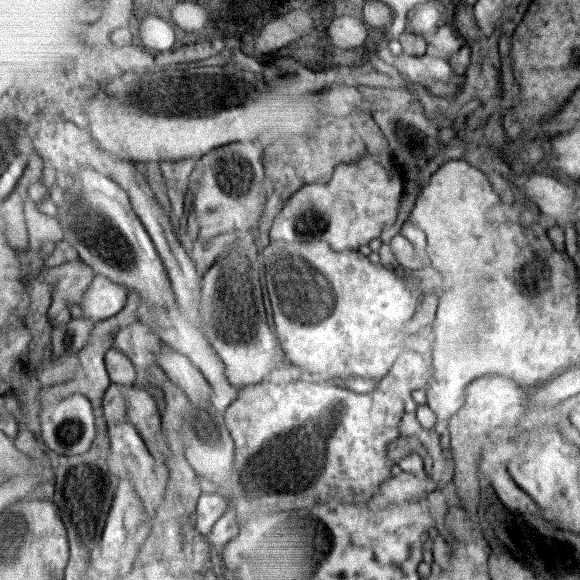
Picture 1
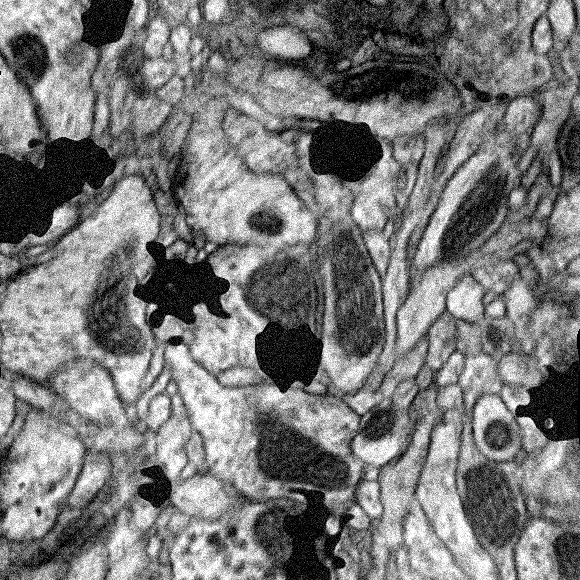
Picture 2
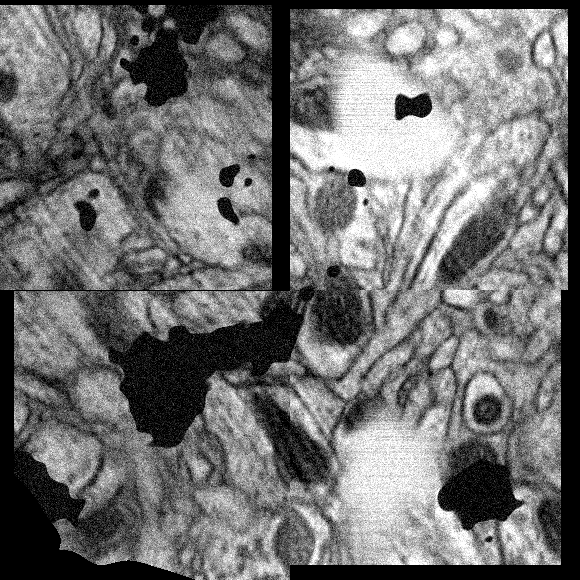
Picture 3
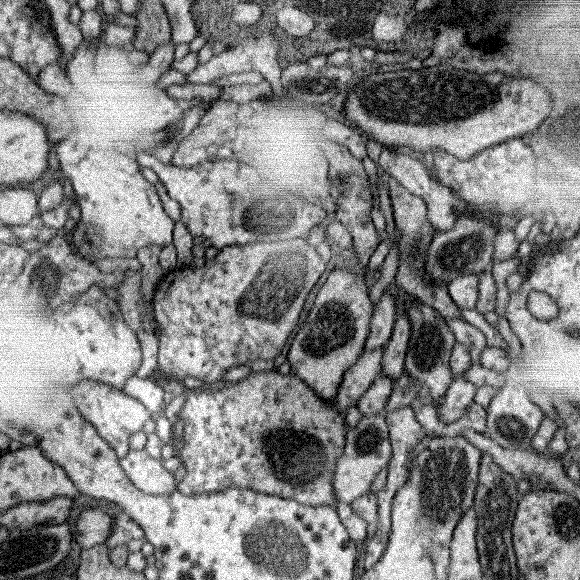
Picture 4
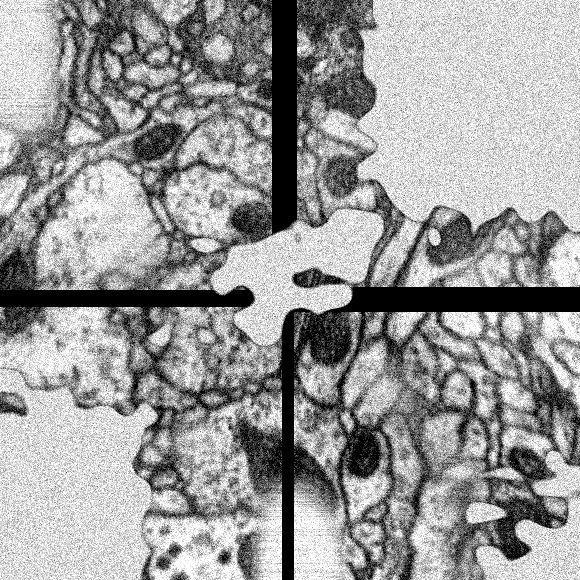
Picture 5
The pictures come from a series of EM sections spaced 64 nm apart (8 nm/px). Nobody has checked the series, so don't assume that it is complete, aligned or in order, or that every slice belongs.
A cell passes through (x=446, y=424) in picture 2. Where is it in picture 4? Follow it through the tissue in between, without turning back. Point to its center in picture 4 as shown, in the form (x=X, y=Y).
(x=441, y=485)

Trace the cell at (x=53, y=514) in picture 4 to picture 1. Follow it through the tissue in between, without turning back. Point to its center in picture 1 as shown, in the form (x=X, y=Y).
(x=513, y=497)

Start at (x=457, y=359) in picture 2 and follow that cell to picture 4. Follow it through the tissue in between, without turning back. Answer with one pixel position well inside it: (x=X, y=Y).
(x=460, y=363)

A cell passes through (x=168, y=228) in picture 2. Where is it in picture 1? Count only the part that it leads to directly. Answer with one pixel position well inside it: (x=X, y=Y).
(x=410, y=232)

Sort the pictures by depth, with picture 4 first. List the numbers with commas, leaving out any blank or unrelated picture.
4, 5, 1, 3, 2

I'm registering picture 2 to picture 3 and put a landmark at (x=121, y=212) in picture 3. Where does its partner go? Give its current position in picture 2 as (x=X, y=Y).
(x=151, y=215)

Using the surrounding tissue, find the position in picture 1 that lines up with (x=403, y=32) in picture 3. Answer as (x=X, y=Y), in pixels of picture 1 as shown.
(x=158, y=27)

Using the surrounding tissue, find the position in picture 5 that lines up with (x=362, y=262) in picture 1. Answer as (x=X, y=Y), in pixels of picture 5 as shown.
(x=204, y=259)

